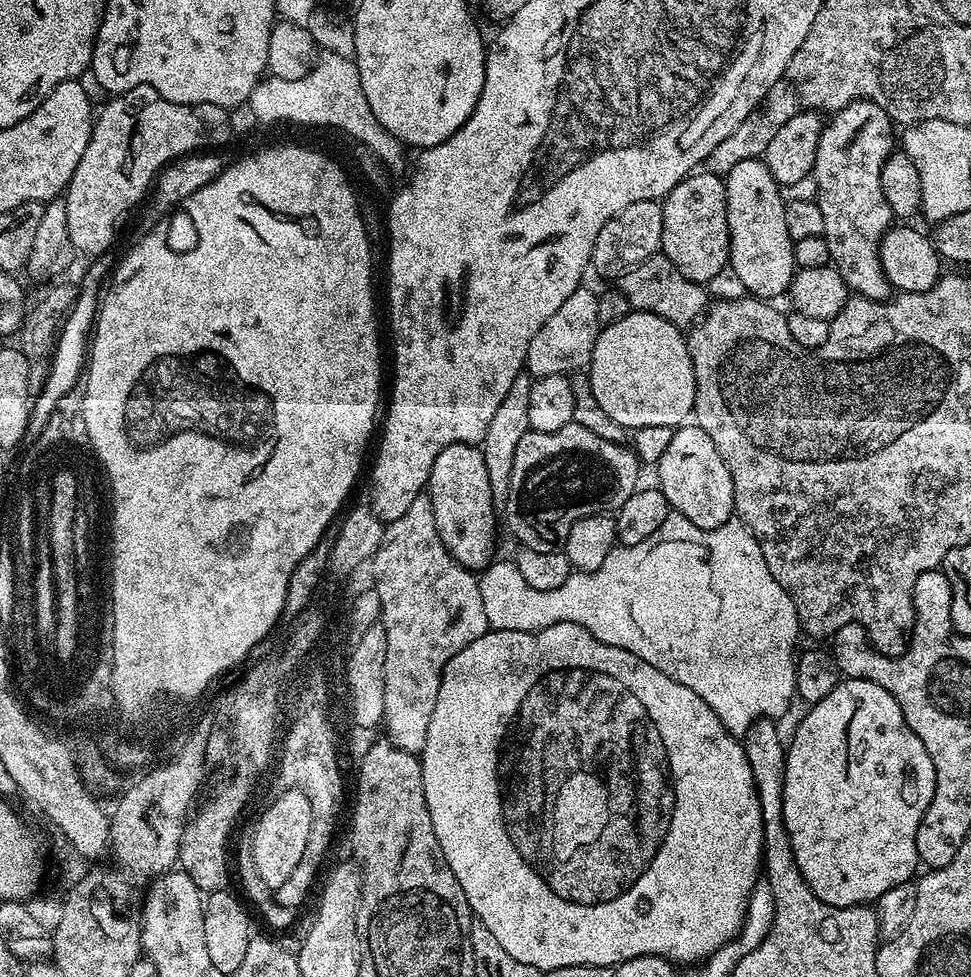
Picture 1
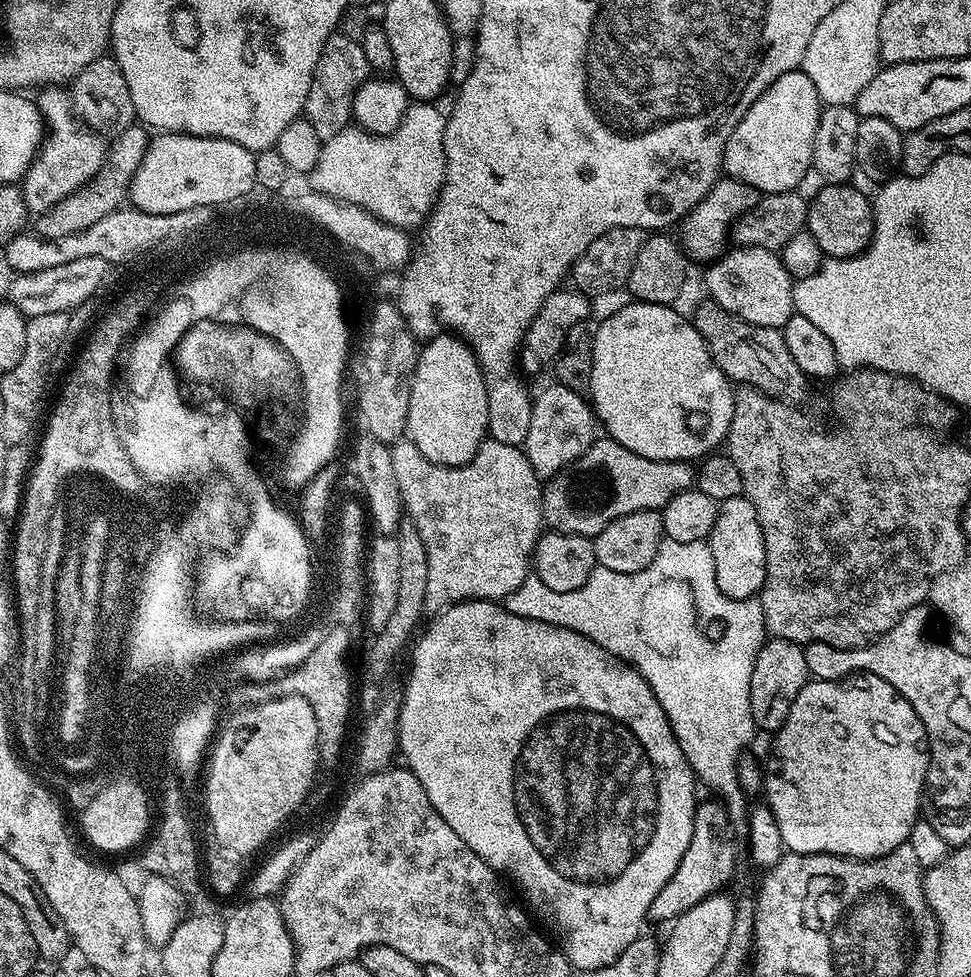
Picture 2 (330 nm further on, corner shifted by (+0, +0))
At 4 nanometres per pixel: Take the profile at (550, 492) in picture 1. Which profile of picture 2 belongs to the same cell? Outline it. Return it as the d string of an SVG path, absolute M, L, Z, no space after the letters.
M597 438L591 446L568 468L563 468L557 476L543 485L544 490L544 522L551 531L578 534L595 538L599 532L606 530L610 522L622 518L626 514L634 514L638 510L662 510L678 494L693 487L694 468L686 460L651 460L642 458L642 454L634 454L634 450L626 450L611 438Z

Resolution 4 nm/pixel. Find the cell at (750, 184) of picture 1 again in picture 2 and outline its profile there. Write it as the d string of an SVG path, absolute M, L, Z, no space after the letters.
M803 70L782 74L761 96L746 110L746 114L734 126L730 138L724 147L723 171L733 180L741 180L754 186L761 192L791 192L799 186L804 173L812 167L812 151L814 150L814 134L818 130L818 122L822 111L820 104L821 89L806 78Z

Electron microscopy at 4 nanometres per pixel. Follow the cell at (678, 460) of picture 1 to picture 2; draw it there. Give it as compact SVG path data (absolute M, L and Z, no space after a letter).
M742 496L719 501L720 513L714 530L708 535L708 549L714 558L718 586L730 598L750 600L764 587L766 578L766 546L758 514L749 500Z

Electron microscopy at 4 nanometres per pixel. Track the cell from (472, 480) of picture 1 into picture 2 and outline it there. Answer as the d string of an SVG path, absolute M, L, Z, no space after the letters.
M455 334L434 336L419 349L410 386L406 436L414 442L414 446L418 446L418 450L422 450L426 458L430 458L430 462L445 464L451 468L460 468L472 461L478 446L488 436L488 395L484 371L480 369L471 346L459 336Z

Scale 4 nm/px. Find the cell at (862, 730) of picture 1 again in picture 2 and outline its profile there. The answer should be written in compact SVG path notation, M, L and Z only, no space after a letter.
M853 674L842 680L814 680L808 684L794 698L794 706L790 706L788 720L775 733L776 749L773 750L773 760L763 769L764 783L762 793L766 799L766 806L774 814L774 822L778 822L778 834L782 834L782 842L789 852L805 852L806 854L830 854L831 856L849 856L851 860L873 860L879 856L890 854L890 850L907 841L910 830L922 812L922 797L926 792L928 778L928 735L918 718L914 714L914 706L890 682L877 676L867 674Z

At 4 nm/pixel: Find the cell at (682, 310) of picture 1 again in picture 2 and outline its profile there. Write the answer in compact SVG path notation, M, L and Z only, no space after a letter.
M711 302L697 306L694 323L714 362L728 375L733 385L756 388L762 394L783 400L786 404L799 405L804 402L800 400L807 398L810 381L802 370L798 370L798 362L794 362L790 350L786 350L781 329L754 326Z

